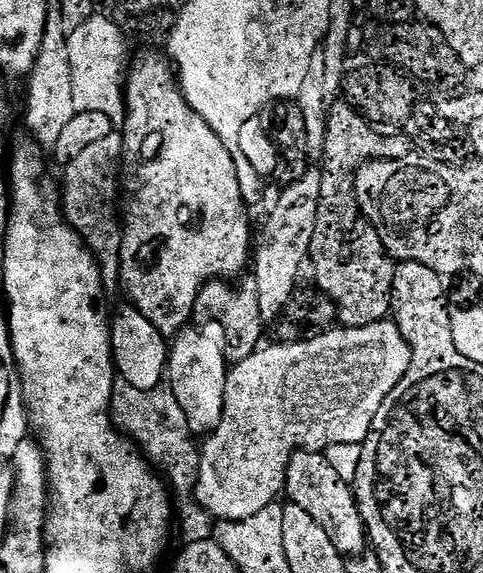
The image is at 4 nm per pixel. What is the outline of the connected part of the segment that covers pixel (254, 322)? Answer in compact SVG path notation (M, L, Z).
M254 273L247 274L242 280L242 285L234 289L225 280L212 280L199 291L195 304L192 306L193 324L197 327L206 325L212 319L223 325L226 332L225 359L229 364L241 363L258 349L259 343L266 330L266 324L259 308L258 279Z

